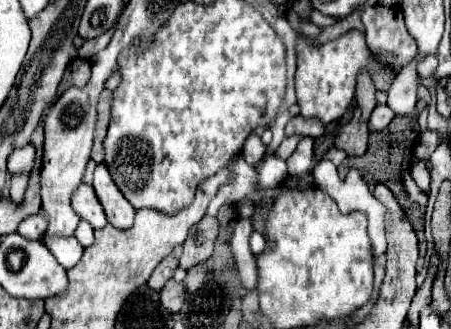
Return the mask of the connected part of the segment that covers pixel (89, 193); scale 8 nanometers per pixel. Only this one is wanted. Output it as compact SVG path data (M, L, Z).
M87 183L79 185L79 189L73 193L71 205L73 205L73 211L83 221L87 221L93 229L103 229L107 225L103 207L101 207L101 203L99 203L99 199L97 199L97 195L95 195L91 185L87 185Z

